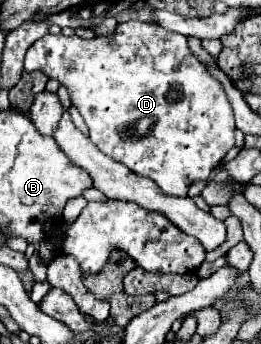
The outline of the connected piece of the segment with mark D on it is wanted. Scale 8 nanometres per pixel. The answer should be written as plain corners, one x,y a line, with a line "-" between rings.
124,21
118,23
118,31
112,33
110,37
94,37
94,39
82,39
82,37
66,37
66,35
44,35
42,39
38,39
26,53
26,61
24,61
24,69
26,71
42,71
46,73
50,79
58,79
62,85
68,87
70,91
70,99
72,105
82,113
88,129
90,129
90,139
94,141
94,145
106,153
108,157
114,157
118,163
124,163
130,171
148,177
152,181
156,181
156,185
172,197
186,197
188,195
188,187
194,181
206,181
210,171
222,161
222,157
234,147
234,115
232,115
232,105
224,93
222,83
212,77
208,73
208,69
192,55
192,51
188,49
188,43
182,35
178,33
170,33
154,23
142,23
142,21

